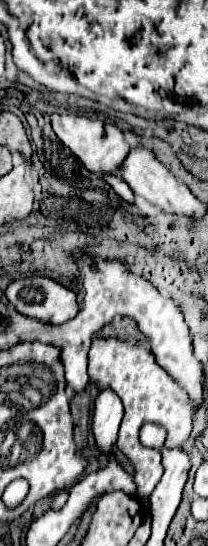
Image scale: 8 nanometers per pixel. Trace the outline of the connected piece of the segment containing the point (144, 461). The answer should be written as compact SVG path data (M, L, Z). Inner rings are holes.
M94 335L88 351L88 375L98 389L112 389L124 403L124 419L118 433L118 449L128 457L134 465L134 483L138 487L138 497L149 499L150 493L156 489L164 467L162 453L158 449L148 449L138 441L138 431L144 423L156 423L168 429L166 447L170 447L170 431L176 433L176 447L182 449L192 431L192 413L186 407L186 391L156 363L149 344L130 345L126 341L114 337L98 337Z

